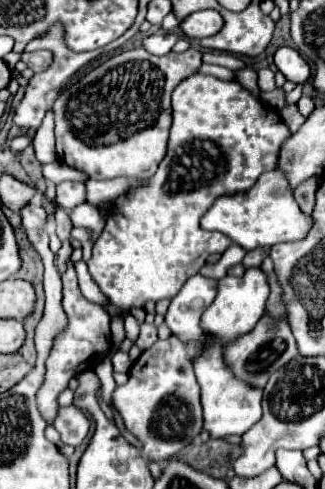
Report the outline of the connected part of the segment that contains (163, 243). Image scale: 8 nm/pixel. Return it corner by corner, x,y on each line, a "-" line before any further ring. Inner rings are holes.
193,74
179,82
179,86
173,90
169,146
165,158
159,164
159,170
147,180
147,184
135,184
123,196
109,200
107,226
95,242
93,256
87,262
89,274
101,292
111,300
111,310
127,314
131,306
143,306
147,300
173,298
185,280
201,270
211,254
223,254
233,244
233,240
221,232
203,230
199,224
201,216
219,196
245,192
263,172
275,170
277,152
281,152
281,144
285,144
289,136
291,132
281,114
273,106
255,98
235,80

